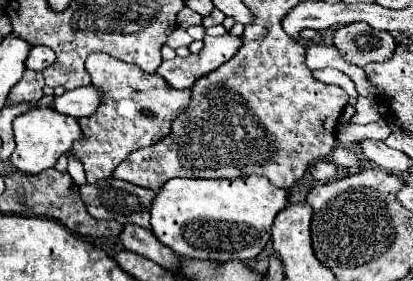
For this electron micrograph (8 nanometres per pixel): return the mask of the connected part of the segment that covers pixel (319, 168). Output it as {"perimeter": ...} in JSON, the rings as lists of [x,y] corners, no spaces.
{"perimeter":[[[318,160],[318,162],[312,164],[310,172],[312,172],[312,178],[314,180],[330,182],[336,176],[336,164],[334,162],[328,162],[328,160]]]}

